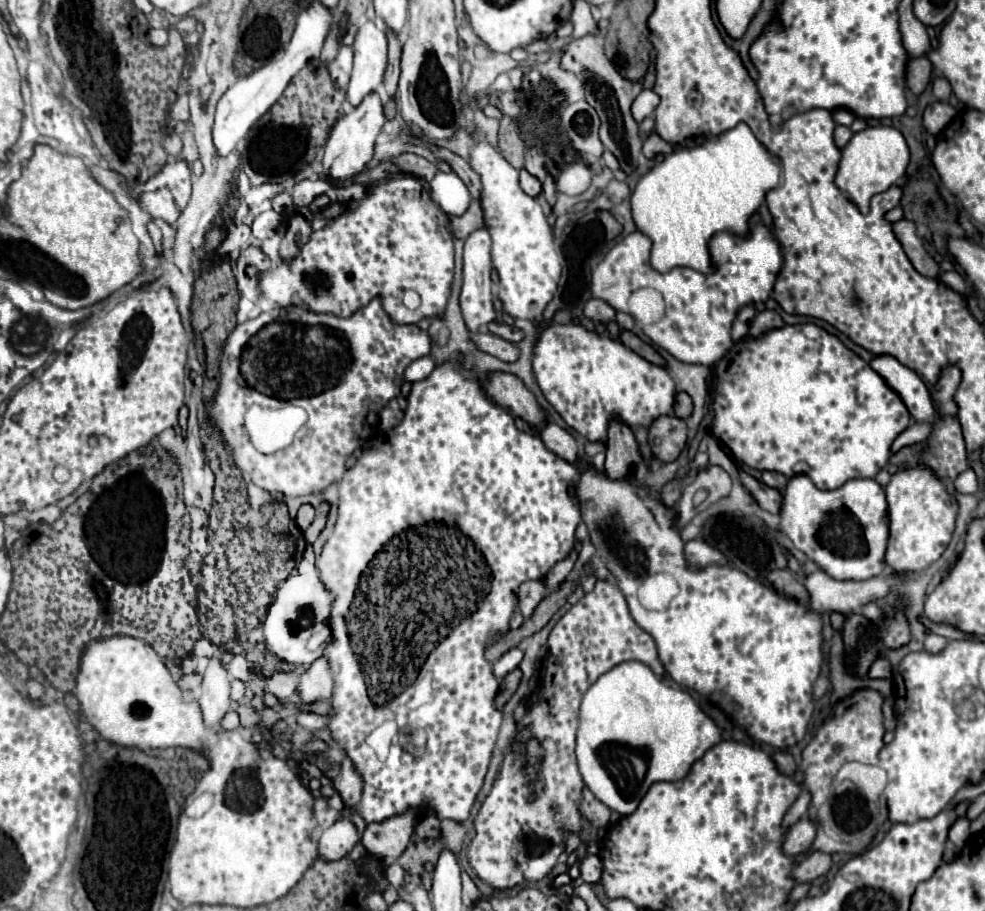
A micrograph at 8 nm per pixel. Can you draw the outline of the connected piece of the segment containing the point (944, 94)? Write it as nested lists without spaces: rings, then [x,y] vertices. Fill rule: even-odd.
[[[935,78],[933,80],[933,96],[941,102],[947,102],[951,96],[951,84],[945,78]]]

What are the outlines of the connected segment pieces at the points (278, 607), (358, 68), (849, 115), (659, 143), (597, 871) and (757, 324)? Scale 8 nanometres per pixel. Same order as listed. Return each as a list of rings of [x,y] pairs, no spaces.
[[[307,546],[297,572],[293,572],[275,592],[275,602],[269,606],[267,620],[263,622],[265,644],[273,656],[289,664],[313,664],[319,656],[323,656],[325,646],[331,642],[329,630],[329,610],[331,610],[333,594],[323,588],[317,570],[315,570],[315,554],[313,548]]]
[[[367,20],[359,26],[353,42],[353,72],[347,86],[347,100],[357,106],[361,100],[383,84],[383,72],[387,68],[387,36],[373,22]]]
[[[846,108],[833,110],[833,120],[837,125],[851,126],[855,119],[854,114]]]
[[[651,134],[647,140],[645,140],[645,144],[643,144],[643,154],[647,156],[647,158],[655,158],[657,154],[671,154],[673,152],[673,146],[671,144],[667,144],[659,134]]]
[[[597,854],[585,856],[581,860],[581,880],[593,884],[601,880],[601,858]]]
[[[763,310],[763,312],[757,312],[755,320],[751,322],[751,328],[749,328],[749,334],[753,338],[761,336],[763,332],[771,330],[771,328],[781,328],[783,326],[783,320],[781,316],[775,312],[775,310]]]

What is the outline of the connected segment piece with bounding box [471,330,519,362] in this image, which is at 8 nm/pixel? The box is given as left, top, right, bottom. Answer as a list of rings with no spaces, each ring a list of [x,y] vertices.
[[[479,330],[477,334],[471,336],[471,340],[475,342],[475,346],[477,346],[479,350],[483,350],[483,352],[499,358],[499,360],[515,362],[515,360],[519,358],[519,350],[517,350],[511,342],[495,336],[495,334],[487,332],[487,330]]]

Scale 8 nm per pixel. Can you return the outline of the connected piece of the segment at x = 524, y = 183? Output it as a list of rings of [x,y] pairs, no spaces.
[[[525,168],[521,170],[521,178],[519,178],[519,184],[521,184],[521,188],[523,188],[523,192],[525,194],[529,194],[529,196],[537,196],[539,192],[541,192],[541,182],[535,178],[535,176],[531,176]]]

